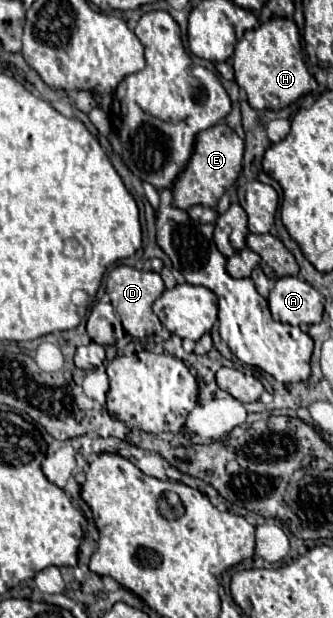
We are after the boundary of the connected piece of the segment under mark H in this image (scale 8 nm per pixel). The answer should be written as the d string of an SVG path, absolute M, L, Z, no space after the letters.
M276 18L246 32L246 36L236 44L232 66L236 84L246 90L248 104L254 110L282 110L300 96L316 90L316 80L302 58L300 34L294 20Z

